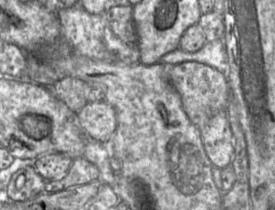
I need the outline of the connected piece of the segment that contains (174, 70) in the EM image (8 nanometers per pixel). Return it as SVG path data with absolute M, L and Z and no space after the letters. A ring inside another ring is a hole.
M196 61L177 65L163 63L168 69L168 79L181 97L182 106L190 121L199 130L217 113L226 111L231 96L226 76L217 69Z

